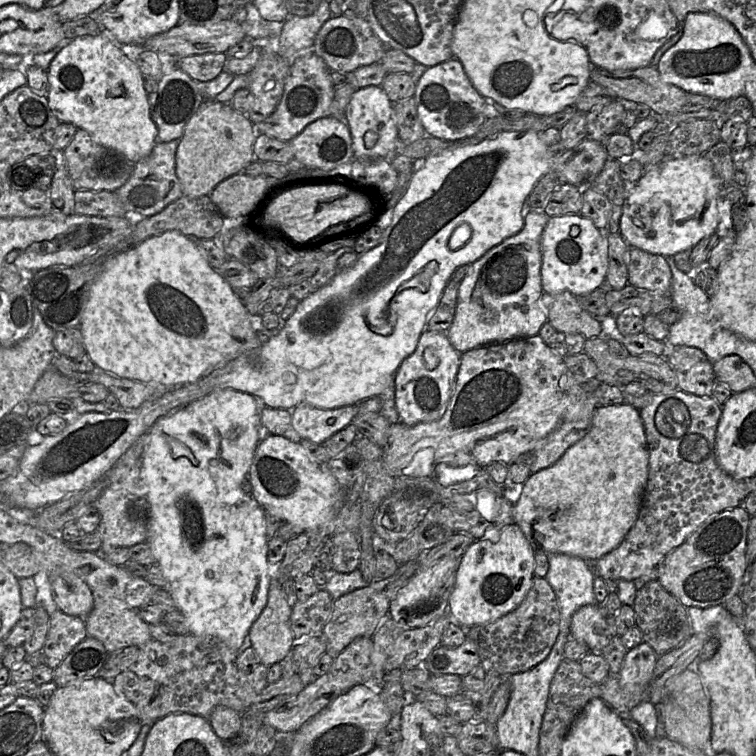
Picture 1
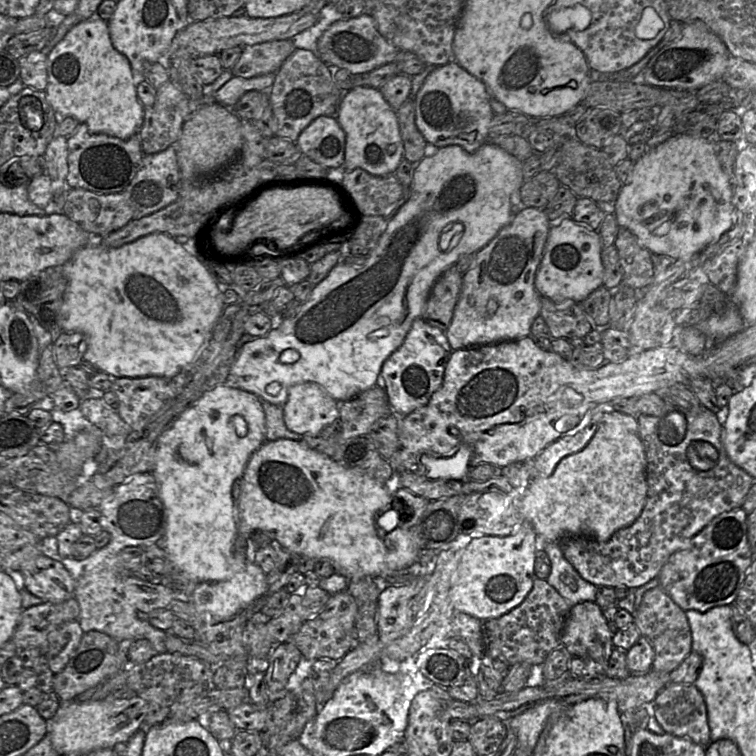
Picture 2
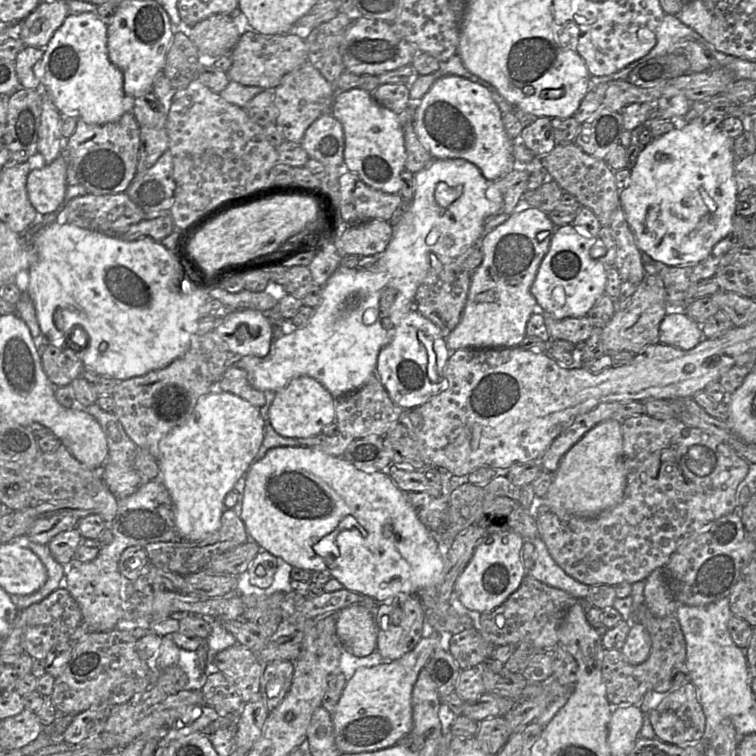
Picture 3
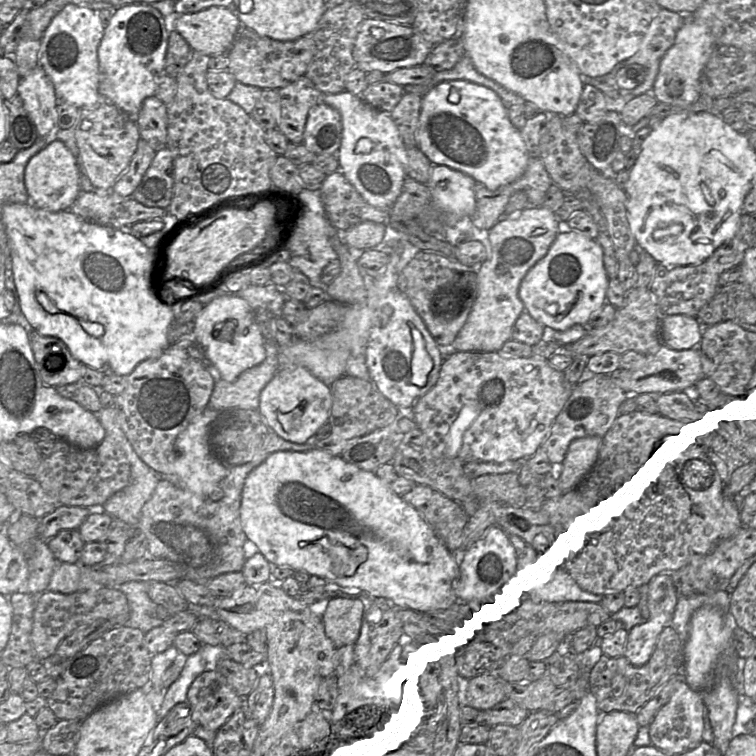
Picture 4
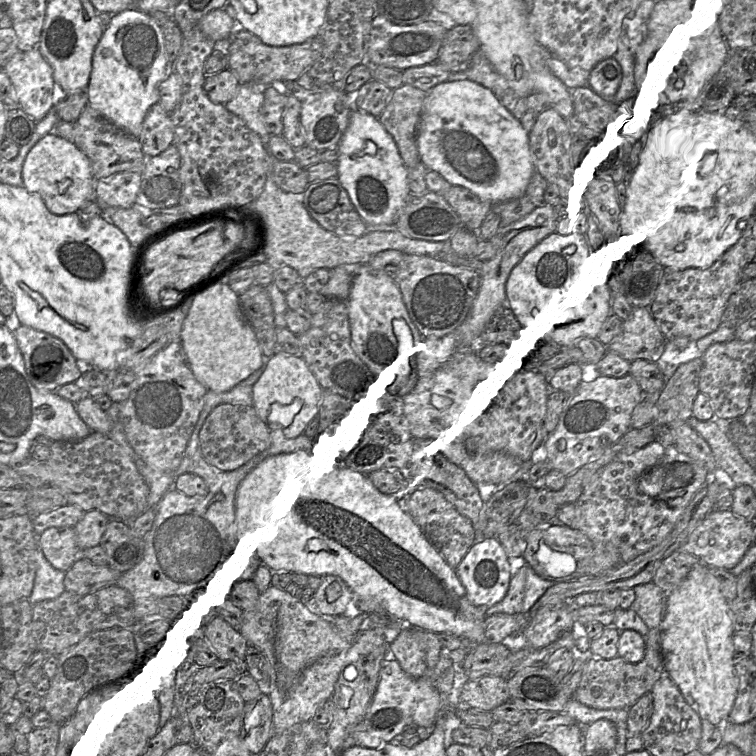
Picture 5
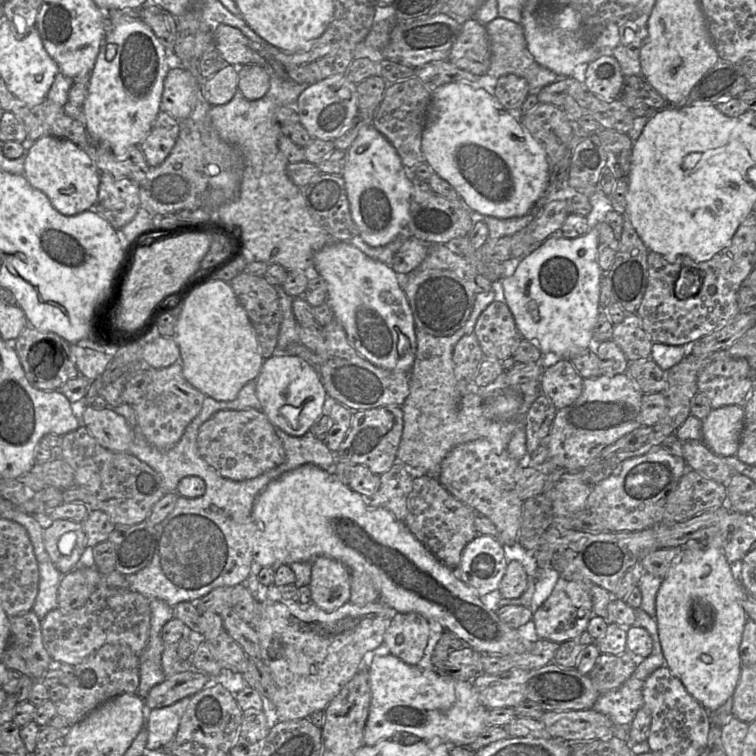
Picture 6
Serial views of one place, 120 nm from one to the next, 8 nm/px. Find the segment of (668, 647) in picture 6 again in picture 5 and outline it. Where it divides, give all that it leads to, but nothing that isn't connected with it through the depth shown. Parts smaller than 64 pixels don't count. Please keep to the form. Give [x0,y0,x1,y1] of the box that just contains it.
[659,565,738,724]

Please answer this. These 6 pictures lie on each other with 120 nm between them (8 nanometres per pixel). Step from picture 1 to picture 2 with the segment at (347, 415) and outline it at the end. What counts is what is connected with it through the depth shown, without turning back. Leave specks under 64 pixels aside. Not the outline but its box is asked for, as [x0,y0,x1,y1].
[282,382,339,436]

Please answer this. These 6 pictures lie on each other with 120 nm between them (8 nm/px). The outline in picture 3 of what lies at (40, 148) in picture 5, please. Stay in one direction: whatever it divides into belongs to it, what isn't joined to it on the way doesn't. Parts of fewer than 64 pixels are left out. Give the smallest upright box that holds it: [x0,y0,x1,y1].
[27,155,66,215]

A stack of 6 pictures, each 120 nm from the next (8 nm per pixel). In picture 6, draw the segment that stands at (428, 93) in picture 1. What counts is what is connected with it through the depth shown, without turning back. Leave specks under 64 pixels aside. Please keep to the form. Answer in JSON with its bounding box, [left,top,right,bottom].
[422,82,550,219]

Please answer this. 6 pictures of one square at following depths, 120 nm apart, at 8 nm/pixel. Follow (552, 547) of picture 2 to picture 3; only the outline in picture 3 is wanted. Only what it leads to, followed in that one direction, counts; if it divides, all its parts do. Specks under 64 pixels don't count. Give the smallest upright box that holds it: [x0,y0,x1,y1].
[527,536,590,599]

